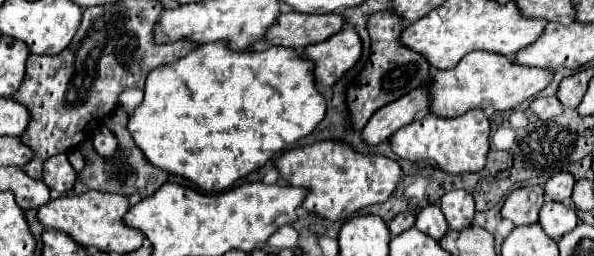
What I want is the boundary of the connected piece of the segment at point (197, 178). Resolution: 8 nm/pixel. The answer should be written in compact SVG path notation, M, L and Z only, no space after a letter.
M219 42L219 44L203 44L203 46L195 48L195 50L191 50L187 56L179 58L177 62L173 62L169 66L159 66L157 70L153 70L147 76L145 98L133 110L133 114L129 114L127 128L129 128L135 144L143 150L145 158L153 166L157 166L157 168L161 168L161 170L165 170L169 174L181 176L181 178L193 182L195 186L199 186L199 188L203 188L207 192L223 192L223 190L231 188L239 178L245 178L249 172L259 170L273 154L283 152L285 148L293 146L301 138L309 136L317 128L317 124L323 120L327 104L325 104L325 98L317 92L311 72L313 72L313 64L309 60L303 60L299 56L299 52L295 52L295 50L285 50L281 46L271 46L269 50L263 50L263 52L231 52L231 50L227 50L227 46L223 42Z

